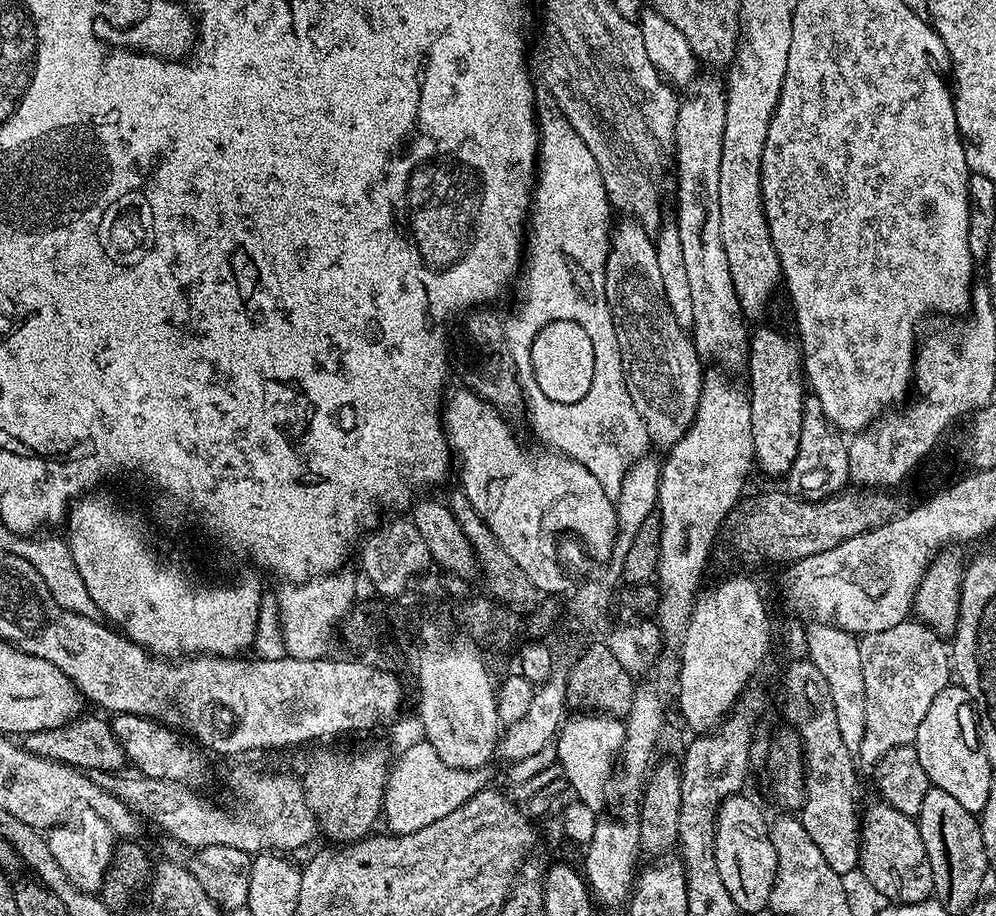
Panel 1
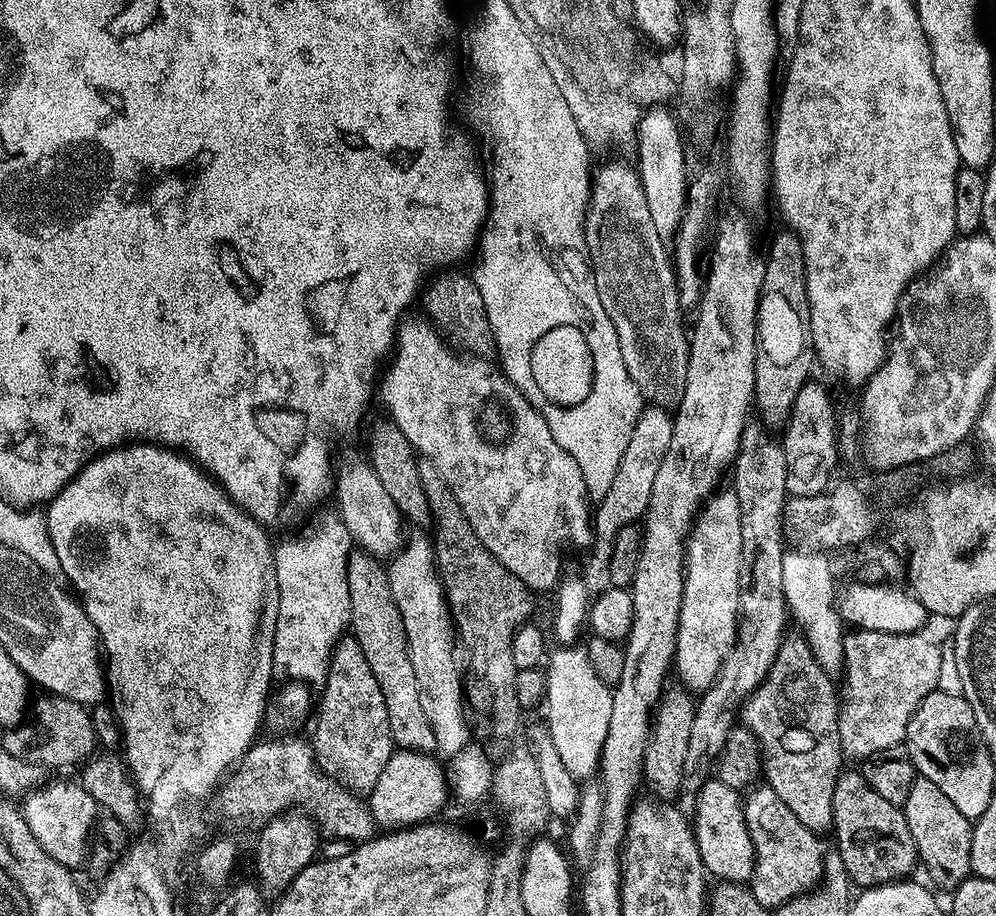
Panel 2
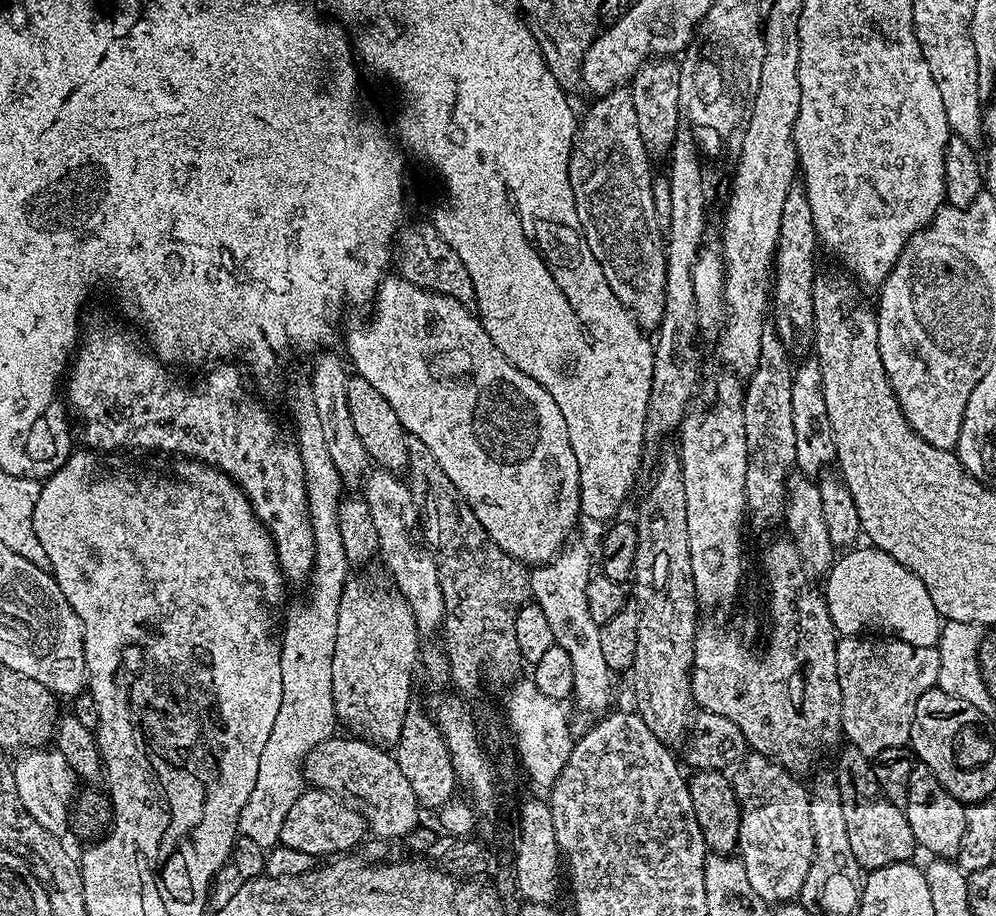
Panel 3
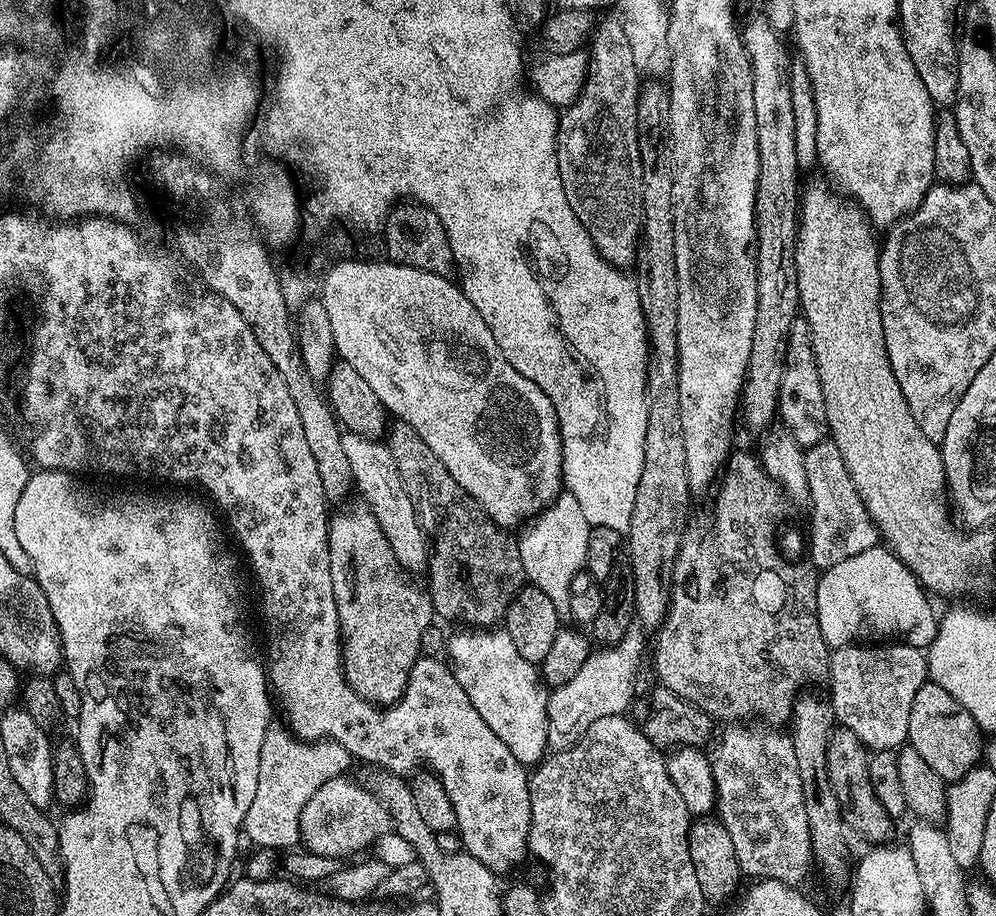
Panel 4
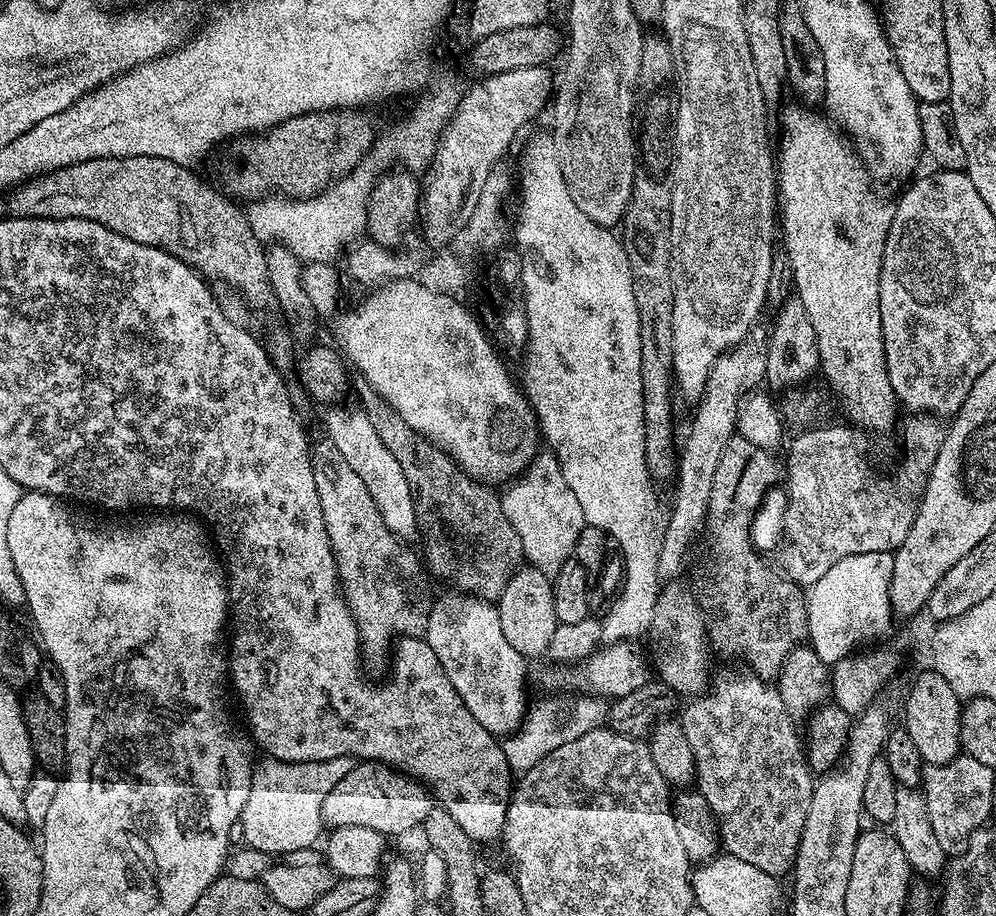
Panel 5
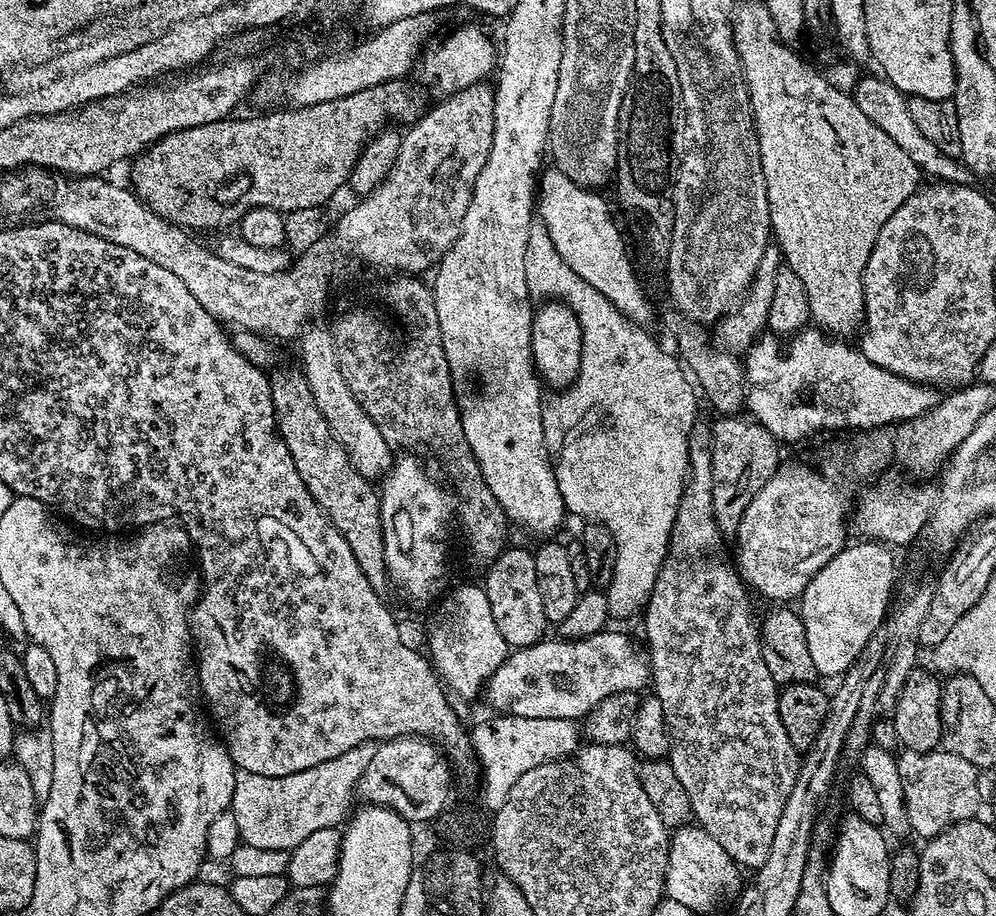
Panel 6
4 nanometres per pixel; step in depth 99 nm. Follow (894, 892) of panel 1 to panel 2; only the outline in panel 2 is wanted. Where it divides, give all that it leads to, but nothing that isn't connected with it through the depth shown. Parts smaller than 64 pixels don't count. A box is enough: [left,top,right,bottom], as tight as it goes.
[832,770,918,889]

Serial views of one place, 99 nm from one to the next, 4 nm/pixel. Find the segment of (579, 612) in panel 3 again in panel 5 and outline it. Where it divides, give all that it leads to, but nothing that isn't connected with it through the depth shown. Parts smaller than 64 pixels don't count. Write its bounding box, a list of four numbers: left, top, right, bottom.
[499,450,586,574]

